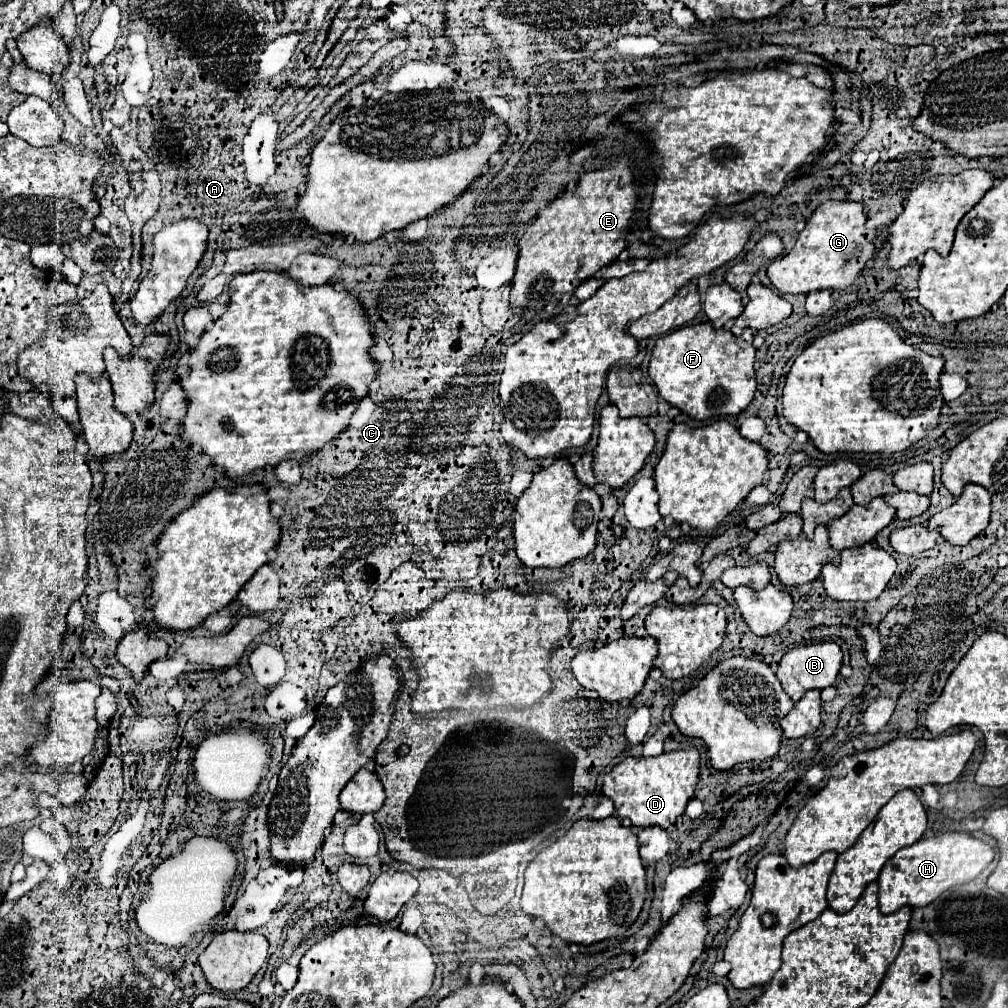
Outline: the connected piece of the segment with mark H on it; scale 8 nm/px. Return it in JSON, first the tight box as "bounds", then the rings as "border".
{"bounds":[879,831,995,915],"border":[[[947,831],[929,839],[919,839],[911,847],[899,849],[881,869],[879,911],[889,915],[899,907],[925,907],[953,885],[975,879],[995,857],[995,851],[981,839],[963,831]]]}

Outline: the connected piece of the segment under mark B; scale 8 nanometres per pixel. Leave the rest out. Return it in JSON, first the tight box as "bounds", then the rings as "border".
{"bounds":[777,641,843,701],"border":[[[821,641],[821,643],[813,643],[813,645],[795,647],[795,649],[787,651],[783,655],[783,659],[779,661],[777,679],[781,681],[785,693],[793,701],[799,701],[809,689],[825,689],[825,687],[833,685],[839,675],[839,669],[841,669],[841,661],[843,661],[841,647],[833,641]]]}

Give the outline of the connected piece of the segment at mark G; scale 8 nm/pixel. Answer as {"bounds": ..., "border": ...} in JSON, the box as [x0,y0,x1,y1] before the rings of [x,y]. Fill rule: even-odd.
{"bounds":[767,201,875,293],"border":[[[825,201],[809,217],[791,253],[777,257],[767,267],[767,277],[779,293],[811,293],[817,289],[845,289],[875,255],[875,233],[867,233],[863,205],[855,201]]]}

